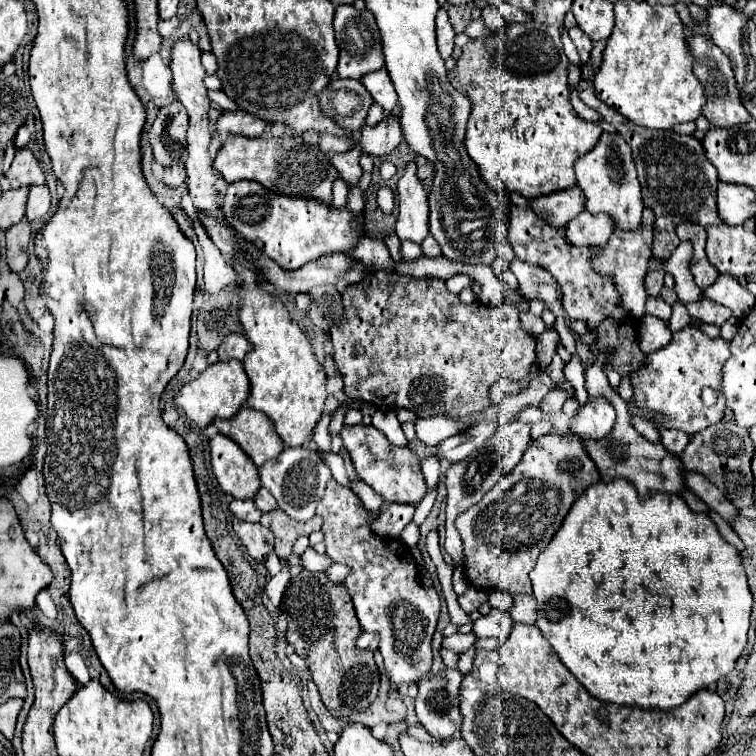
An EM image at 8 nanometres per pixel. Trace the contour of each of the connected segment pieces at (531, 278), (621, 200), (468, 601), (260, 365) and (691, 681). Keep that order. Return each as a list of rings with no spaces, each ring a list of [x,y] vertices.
[[[517,258],[511,262],[511,270],[517,276],[519,292],[527,300],[541,298],[545,302],[545,308],[557,316],[555,328],[557,328],[563,344],[567,344],[573,336],[567,332],[567,326],[563,322],[565,318],[563,318],[563,306],[561,306],[561,290],[559,290],[559,284],[555,282],[555,278],[547,270],[527,264],[527,262],[521,262]]]
[[[603,132],[599,142],[587,154],[575,160],[575,176],[585,196],[587,212],[609,214],[615,220],[615,228],[619,230],[637,230],[641,226],[641,214],[645,208],[641,198],[641,186],[635,174],[631,148],[619,134]]]
[[[471,586],[471,588],[469,588],[465,594],[461,594],[457,600],[459,600],[459,606],[469,614],[469,612],[473,612],[473,610],[479,610],[479,606],[487,602],[487,592],[485,592],[485,590],[477,590],[477,588]]]
[[[241,260],[233,264],[233,270],[241,278],[243,296],[239,302],[239,318],[249,342],[255,346],[243,360],[245,372],[251,382],[247,404],[253,410],[263,412],[273,422],[275,432],[285,446],[303,446],[311,438],[325,410],[325,370],[317,362],[307,336],[291,320],[283,302],[257,286],[255,268],[247,266],[247,262]]]
[[[615,478],[609,484],[595,482],[573,502],[559,532],[549,542],[549,546],[539,554],[537,566],[531,570],[529,578],[533,584],[533,596],[537,600],[537,622],[535,622],[537,628],[549,640],[553,650],[559,654],[561,662],[571,670],[571,674],[585,686],[585,690],[593,698],[601,702],[671,710],[675,706],[681,706],[697,690],[707,688],[709,684],[725,678],[733,670],[737,658],[741,656],[747,644],[751,592],[747,586],[747,574],[741,564],[741,552],[721,538],[717,526],[707,514],[691,512],[691,508],[685,504],[681,496],[667,492],[651,492],[647,498],[639,498],[635,486],[631,486],[631,482],[627,482],[625,478]]]

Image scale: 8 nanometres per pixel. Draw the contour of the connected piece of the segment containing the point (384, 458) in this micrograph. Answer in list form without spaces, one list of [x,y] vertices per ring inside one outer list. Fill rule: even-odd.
[[[357,424],[357,426],[345,426],[341,430],[343,446],[347,448],[349,456],[353,458],[353,466],[357,476],[369,484],[383,502],[391,504],[419,504],[427,492],[427,484],[421,472],[421,458],[415,454],[411,446],[393,446],[383,432],[379,432],[373,426]]]

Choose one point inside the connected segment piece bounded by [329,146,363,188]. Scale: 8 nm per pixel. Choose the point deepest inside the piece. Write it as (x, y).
(347, 164)

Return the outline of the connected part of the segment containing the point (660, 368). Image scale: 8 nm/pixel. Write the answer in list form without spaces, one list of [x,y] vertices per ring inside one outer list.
[[[687,324],[673,334],[667,346],[649,352],[643,366],[633,374],[633,400],[627,402],[629,414],[637,416],[639,412],[643,418],[653,420],[659,430],[683,430],[689,436],[717,424],[725,412],[725,398],[717,398],[715,406],[705,408],[701,402],[701,390],[705,386],[721,390],[721,368],[727,356],[729,342],[723,338],[709,338],[693,324]]]

